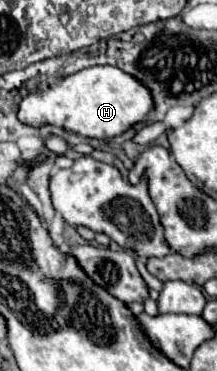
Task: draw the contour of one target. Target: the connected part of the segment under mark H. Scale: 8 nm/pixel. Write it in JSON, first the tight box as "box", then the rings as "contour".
{"box":[18,65,152,141],"contour":[[[100,65],[88,67],[74,75],[64,77],[60,83],[50,85],[46,91],[34,91],[26,95],[18,105],[18,119],[30,127],[54,125],[64,131],[108,141],[138,121],[146,121],[148,111],[152,109],[152,97],[146,87],[140,87],[136,79],[124,75],[118,67]]]}

